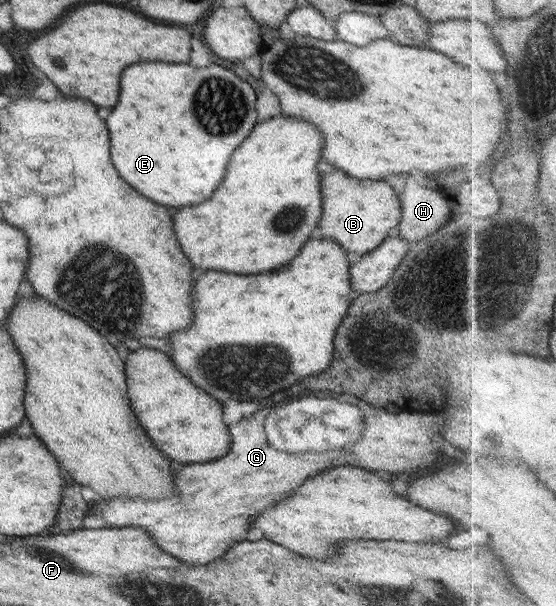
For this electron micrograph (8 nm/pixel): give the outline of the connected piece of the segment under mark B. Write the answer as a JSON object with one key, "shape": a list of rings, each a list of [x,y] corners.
{"shape":[[[340,170],[322,174],[322,218],[318,222],[320,236],[338,242],[348,252],[358,255],[372,252],[388,237],[388,231],[401,221],[398,196],[390,184],[378,180],[354,180]]]}

